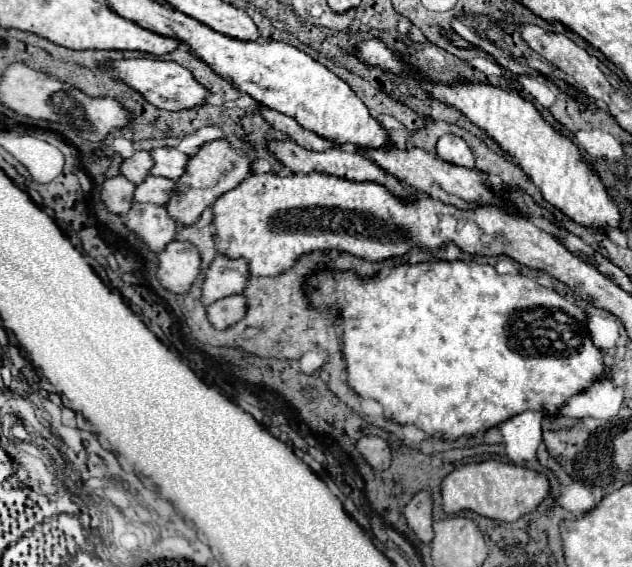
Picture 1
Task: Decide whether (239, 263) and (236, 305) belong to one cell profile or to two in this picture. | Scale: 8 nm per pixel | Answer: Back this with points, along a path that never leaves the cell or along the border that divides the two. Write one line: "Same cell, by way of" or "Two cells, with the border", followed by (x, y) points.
Two cells, with the border (207, 305), (213, 304), (213, 302), (217, 302), (217, 300), (222, 300), (227, 296), (243, 293)

